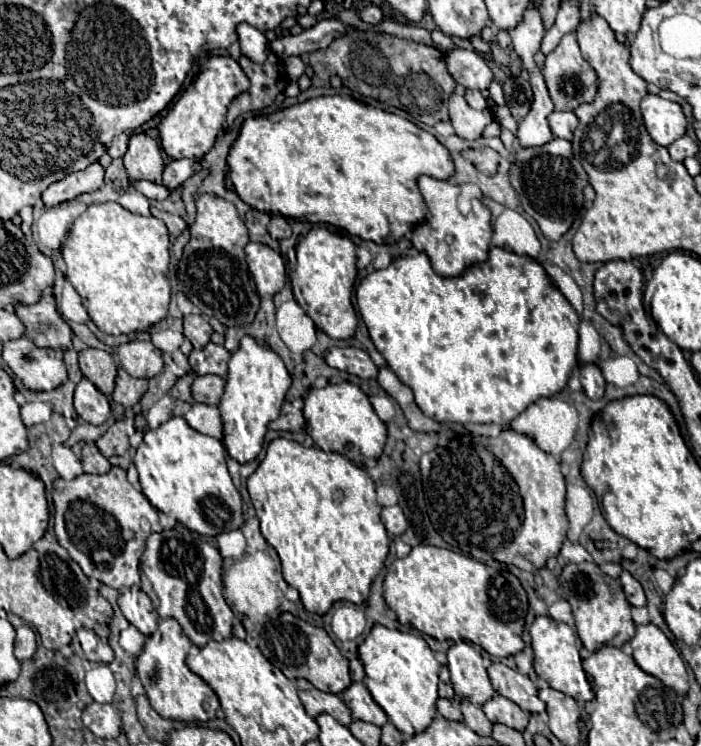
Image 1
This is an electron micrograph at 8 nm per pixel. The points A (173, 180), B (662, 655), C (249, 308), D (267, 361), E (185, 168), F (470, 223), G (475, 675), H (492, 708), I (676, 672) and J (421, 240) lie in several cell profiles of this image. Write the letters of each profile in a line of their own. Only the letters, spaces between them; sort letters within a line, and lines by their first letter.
A E
B I
C
D
F J
G
H

